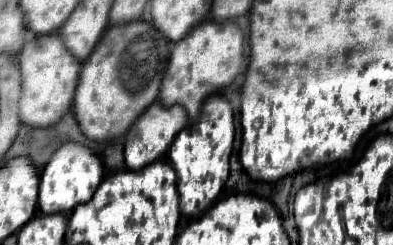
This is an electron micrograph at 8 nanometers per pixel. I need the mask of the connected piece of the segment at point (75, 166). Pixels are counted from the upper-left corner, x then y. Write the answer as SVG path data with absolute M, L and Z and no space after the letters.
M65 142L43 168L39 182L39 210L43 214L69 214L77 204L87 202L103 180L103 164L89 148L77 142Z

